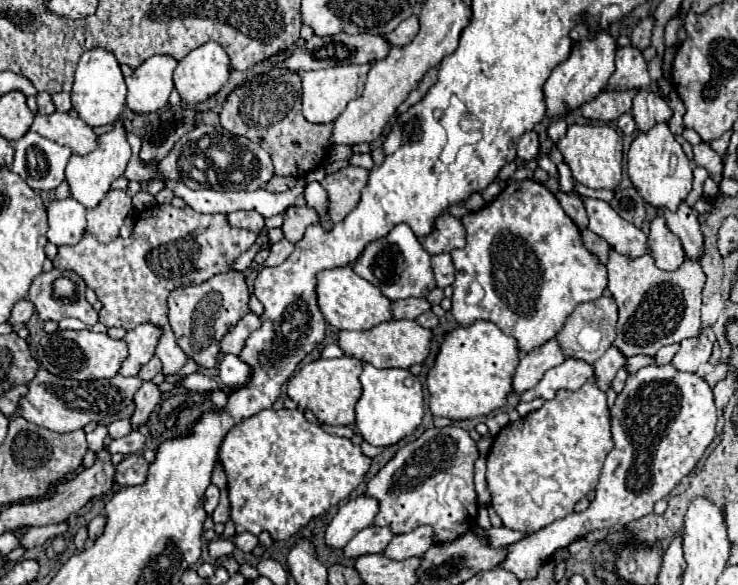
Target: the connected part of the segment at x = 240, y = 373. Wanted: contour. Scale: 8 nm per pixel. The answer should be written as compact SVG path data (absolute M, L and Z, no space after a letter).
M222 355L218 361L218 377L226 387L234 387L248 381L250 367L236 355Z

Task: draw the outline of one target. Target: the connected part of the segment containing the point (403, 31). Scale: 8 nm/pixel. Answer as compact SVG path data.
M412 15L404 19L404 23L400 23L394 31L390 31L386 35L386 41L390 43L390 47L406 47L416 33L418 33L418 17Z

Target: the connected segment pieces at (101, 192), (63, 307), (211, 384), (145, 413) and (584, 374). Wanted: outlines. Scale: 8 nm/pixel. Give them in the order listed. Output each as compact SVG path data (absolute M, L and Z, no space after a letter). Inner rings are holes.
M118 119L112 125L112 131L98 135L98 145L96 145L96 149L92 153L88 153L88 155L72 155L70 157L68 167L66 167L66 181L70 185L70 195L76 201L80 201L86 209L96 207L104 199L104 195L108 193L110 183L124 173L124 169L126 169L126 165L128 165L128 161L132 157L126 135L128 135L128 131L124 129L124 121Z
M52 269L48 273L40 273L32 281L28 299L36 307L40 321L60 321L64 317L76 317L82 323L86 323L86 327L90 329L92 325L98 323L98 311L86 301L84 291L86 291L86 283L76 273ZM58 277L68 277L76 283L76 291L72 297L54 297L52 283Z
M192 373L192 375L184 377L180 381L180 385L188 391L198 391L198 393L206 393L206 391L212 391L212 389L218 387L218 383L212 377L206 377L206 375L200 375L200 373Z
M144 383L136 395L134 395L134 403L136 403L136 409L130 417L130 425L132 429L138 429L140 425L144 425L150 417L150 413L154 411L154 407L158 405L160 401L160 389L154 385L154 383Z
M566 359L562 365L546 371L542 381L536 387L524 391L520 395L520 402L529 402L532 399L538 399L538 397L548 401L548 399L554 399L556 391L560 391L560 389L578 391L592 375L594 375L594 369L586 361Z

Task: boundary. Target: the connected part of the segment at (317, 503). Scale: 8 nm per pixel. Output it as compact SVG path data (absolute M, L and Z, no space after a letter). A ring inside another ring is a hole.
M266 409L236 425L220 447L220 463L228 475L228 495L236 535L268 531L274 541L286 541L332 505L344 501L372 465L360 445L330 435L310 423L302 411Z

